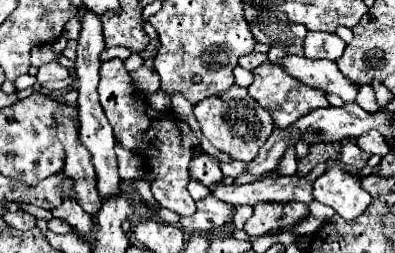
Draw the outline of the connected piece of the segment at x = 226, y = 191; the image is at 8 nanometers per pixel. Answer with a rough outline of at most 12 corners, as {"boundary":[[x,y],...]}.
{"boundary":[[297,175],[245,185],[219,183],[211,195],[233,207],[309,205],[313,183]]}

